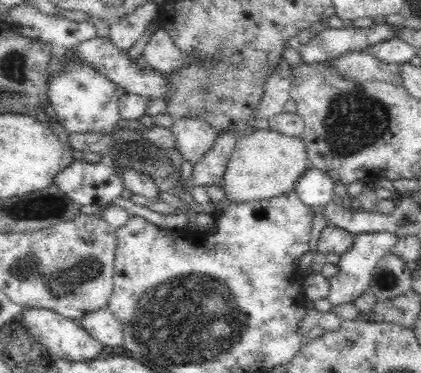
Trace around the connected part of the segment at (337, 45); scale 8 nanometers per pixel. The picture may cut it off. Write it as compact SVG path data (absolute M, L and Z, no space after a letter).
M387 23L376 24L366 28L331 28L326 24L320 32L312 36L306 44L300 44L297 49L303 63L321 63L337 58L347 51L365 51L365 48L375 43L388 41L405 26L399 25L393 29Z

